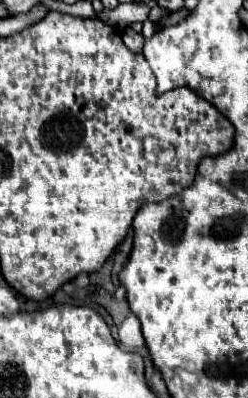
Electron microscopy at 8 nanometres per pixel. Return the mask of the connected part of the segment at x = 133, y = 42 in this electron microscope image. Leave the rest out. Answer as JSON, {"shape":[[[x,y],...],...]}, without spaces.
{"shape":[[[128,27],[128,29],[124,29],[124,31],[122,31],[122,39],[124,39],[124,43],[126,43],[126,47],[128,47],[128,49],[142,53],[144,39],[142,39],[142,35],[140,35],[140,33],[136,33],[134,29],[130,29],[130,27]]]}

